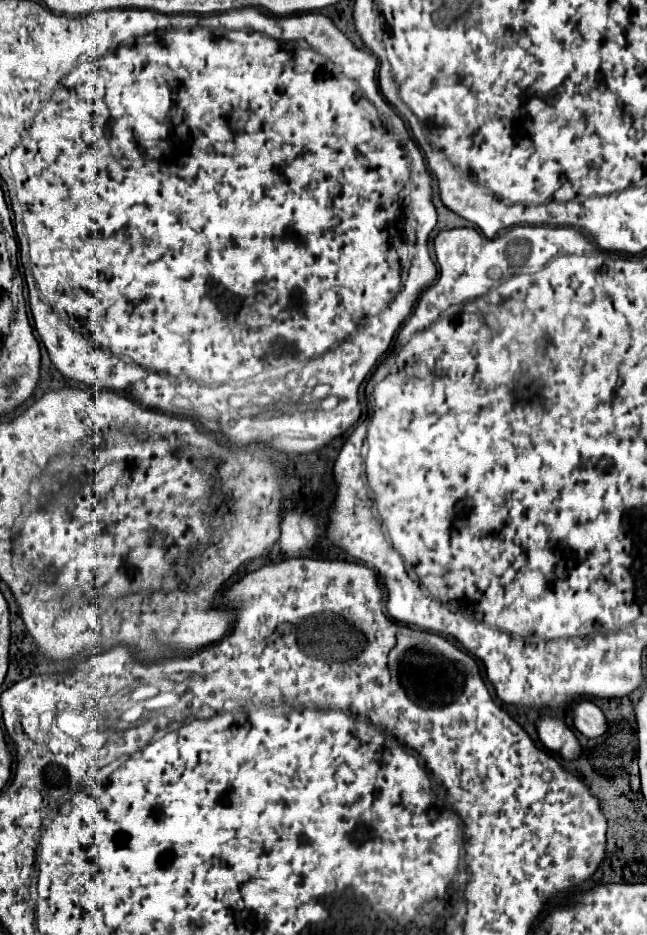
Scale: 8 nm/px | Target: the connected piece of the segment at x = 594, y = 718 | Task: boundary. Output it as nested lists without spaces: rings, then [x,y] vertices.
[[[576,700],[572,704],[572,714],[574,714],[576,730],[582,732],[586,738],[598,738],[606,732],[606,718],[594,702]]]

